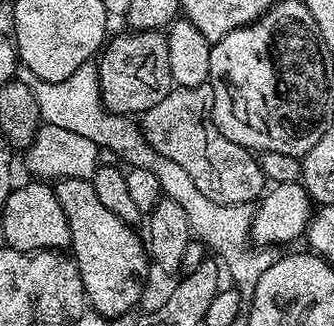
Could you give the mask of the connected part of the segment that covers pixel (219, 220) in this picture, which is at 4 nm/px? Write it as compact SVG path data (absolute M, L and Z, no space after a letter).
M19 64L16 70L17 80L32 87L32 95L36 95L36 103L40 107L43 122L52 127L64 127L75 135L84 135L84 139L92 139L99 150L111 149L118 157L127 161L127 166L136 169L152 171L160 179L163 194L171 197L184 211L188 211L190 232L197 240L206 246L211 254L220 258L221 264L230 272L233 284L243 298L249 299L256 291L256 283L268 267L276 260L276 253L270 247L252 247L250 228L254 218L255 206L251 203L224 203L218 205L208 195L200 192L200 187L192 183L192 178L184 167L179 167L173 159L156 152L140 132L139 126L134 125L129 116L124 113L109 113L102 101L102 92L98 82L97 64L81 65L75 73L68 75L60 83L39 81L38 76L28 66Z

